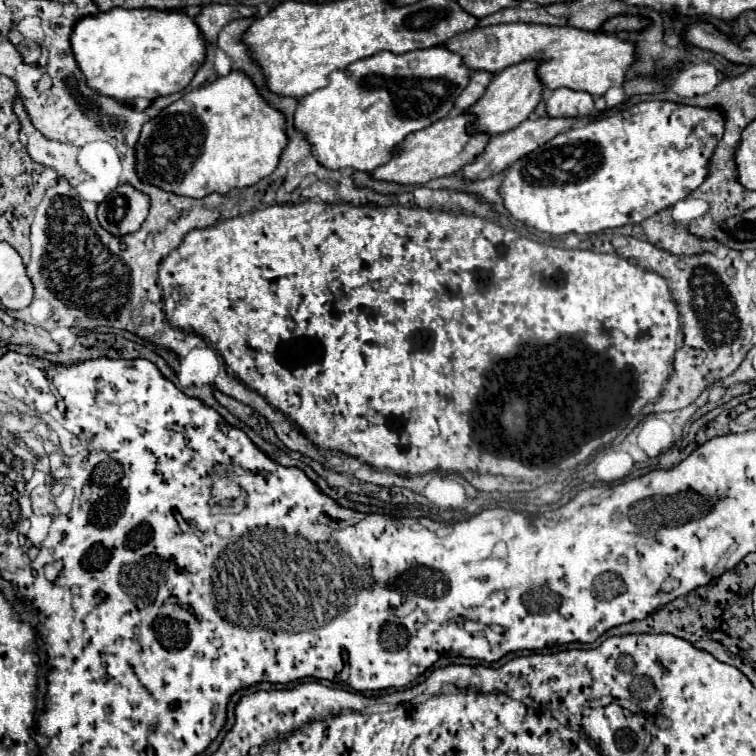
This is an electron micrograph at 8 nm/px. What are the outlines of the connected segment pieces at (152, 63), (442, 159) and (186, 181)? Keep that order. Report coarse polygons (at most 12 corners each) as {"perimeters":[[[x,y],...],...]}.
{"perimeters":[[[112,8],[76,22],[86,84],[124,104],[182,92],[196,22]],[[470,114],[412,132],[370,178],[422,186],[456,174],[490,136]],[[242,72],[142,126],[142,182],[198,200],[272,174],[284,116]]]}

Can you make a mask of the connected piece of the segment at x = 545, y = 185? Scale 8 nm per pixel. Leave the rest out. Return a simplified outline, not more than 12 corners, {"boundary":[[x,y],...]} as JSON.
{"boundary":[[642,102],[506,168],[552,236],[638,224],[704,182],[720,110]]}

